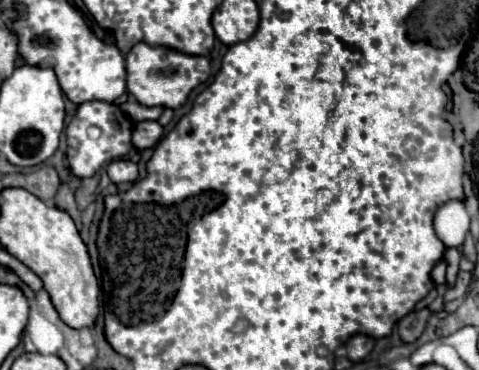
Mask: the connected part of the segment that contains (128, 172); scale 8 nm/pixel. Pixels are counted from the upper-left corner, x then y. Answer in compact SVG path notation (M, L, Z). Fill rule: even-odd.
M114 159L112 163L108 163L106 173L112 183L126 183L126 181L132 183L138 177L138 167L126 159Z

